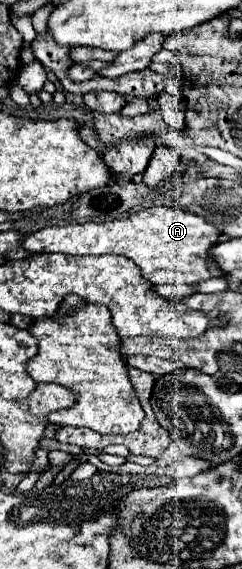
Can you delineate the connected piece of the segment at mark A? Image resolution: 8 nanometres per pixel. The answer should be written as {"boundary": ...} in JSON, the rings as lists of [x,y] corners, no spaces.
{"boundary":[[[151,207],[129,217],[107,223],[83,223],[65,227],[47,227],[23,239],[29,253],[67,253],[67,255],[123,255],[133,259],[147,281],[163,283],[199,283],[211,277],[223,277],[225,271],[217,267],[209,251],[217,245],[221,231],[205,221],[201,215],[189,213],[181,207]]]}

